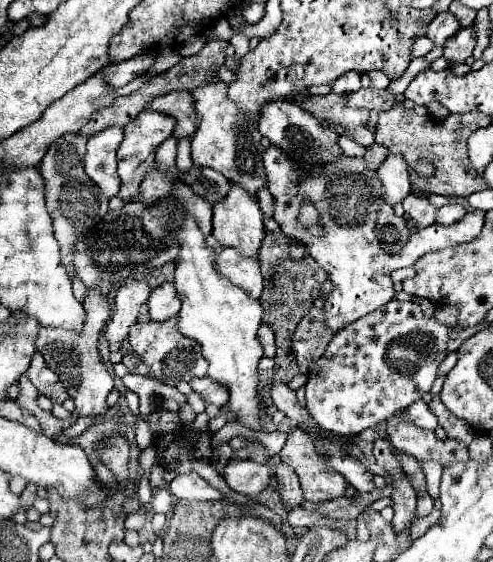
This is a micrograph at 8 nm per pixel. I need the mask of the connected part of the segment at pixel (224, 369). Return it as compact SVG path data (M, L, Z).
M157 166L149 168L145 174L145 182L141 182L141 194L133 198L133 202L141 202L143 206L157 208L167 216L167 204L173 204L175 216L179 224L175 230L175 240L179 244L179 254L175 258L175 290L181 298L181 310L177 314L177 328L187 338L193 338L201 344L203 358L209 362L207 376L219 384L229 388L229 410L235 412L237 420L251 428L261 430L263 404L257 394L259 384L259 360L263 356L263 348L257 340L257 330L261 324L263 308L259 300L249 298L241 288L233 286L219 270L217 270L217 252L213 252L203 232L199 230L195 216L187 210L187 206L173 196L175 180L169 180L171 174L161 172Z

